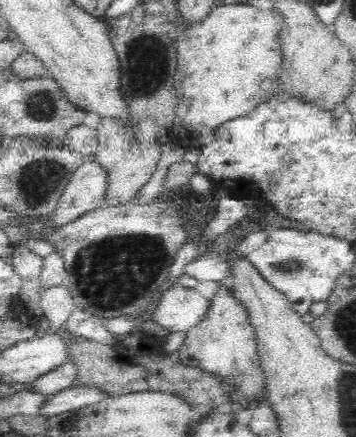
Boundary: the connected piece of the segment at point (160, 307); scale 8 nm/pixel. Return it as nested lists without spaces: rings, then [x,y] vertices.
[[[179,282],[172,284],[154,308],[153,322],[170,333],[196,327],[211,305],[210,301],[194,297],[192,293],[190,289],[182,289]]]

